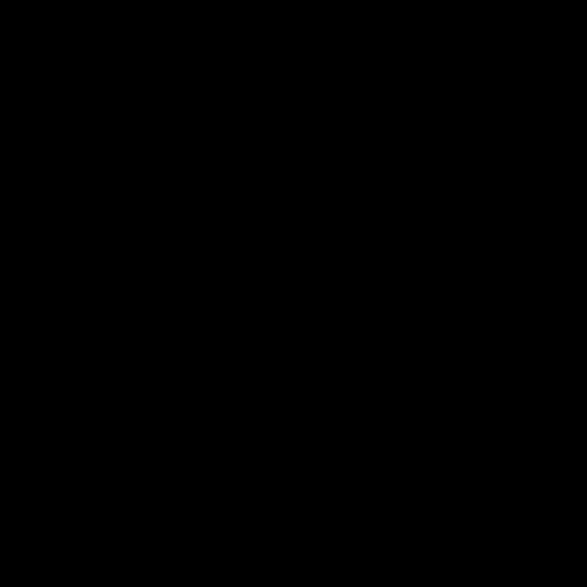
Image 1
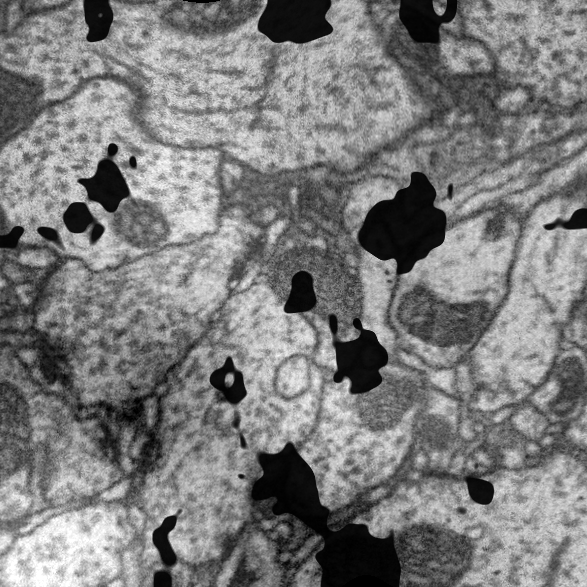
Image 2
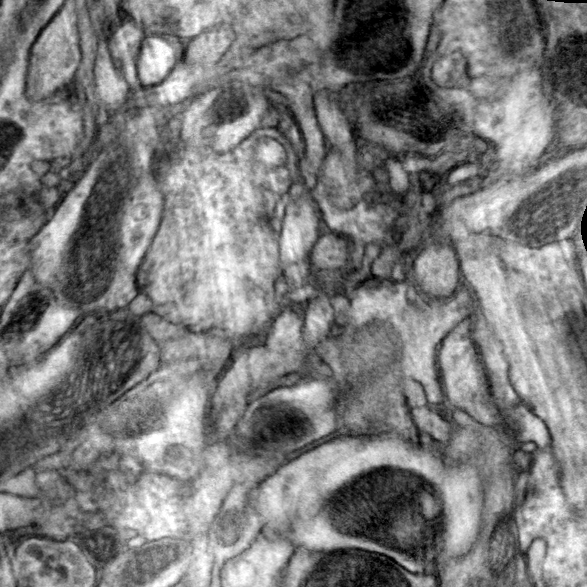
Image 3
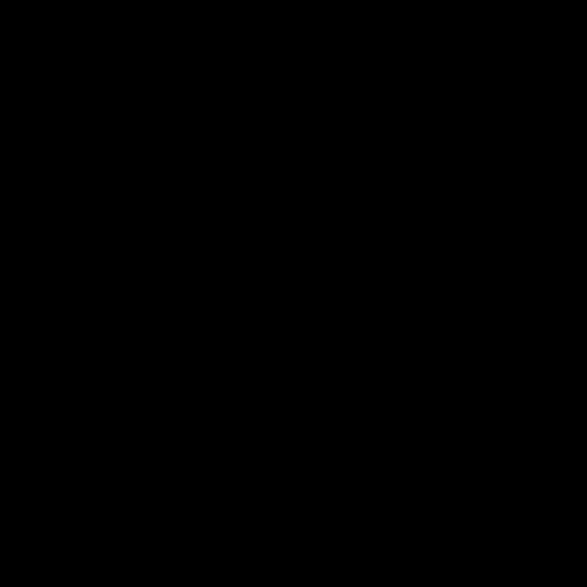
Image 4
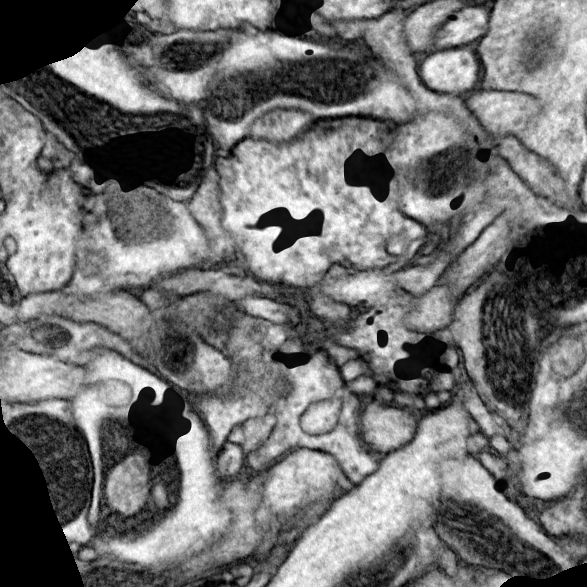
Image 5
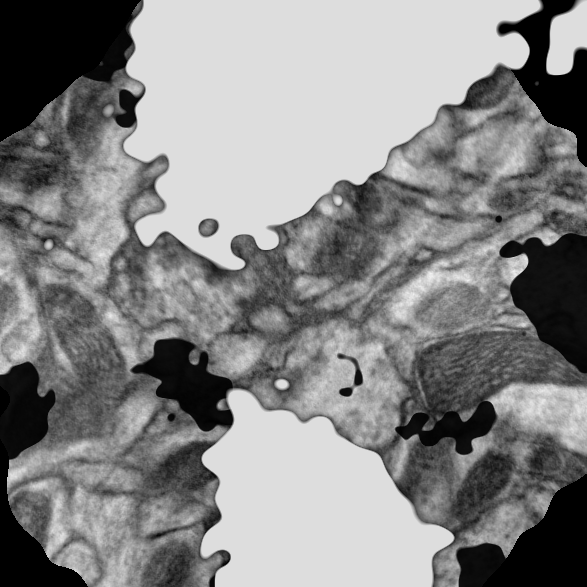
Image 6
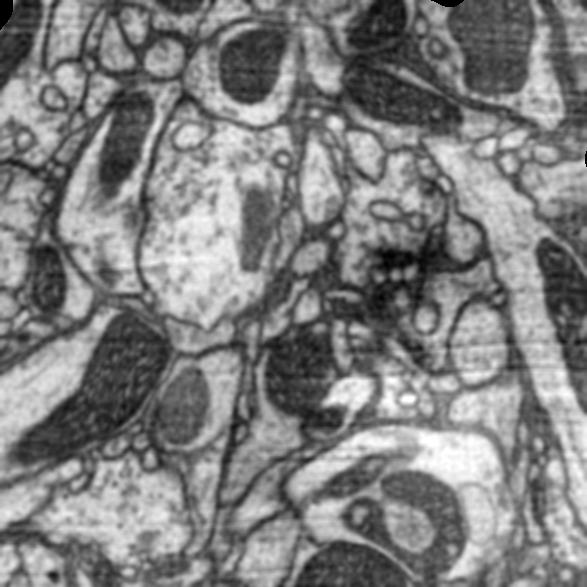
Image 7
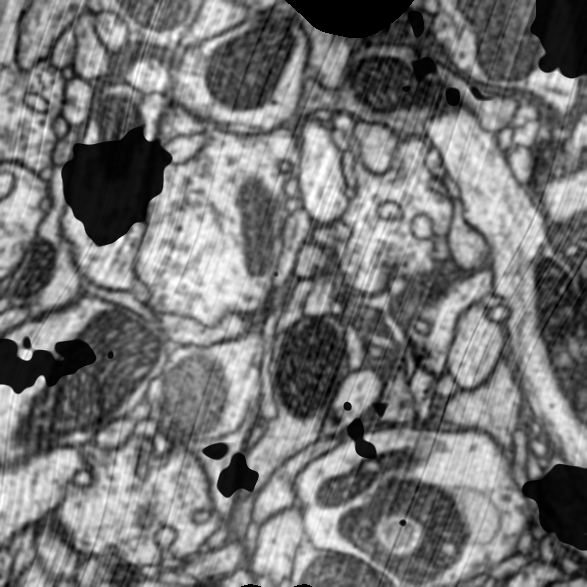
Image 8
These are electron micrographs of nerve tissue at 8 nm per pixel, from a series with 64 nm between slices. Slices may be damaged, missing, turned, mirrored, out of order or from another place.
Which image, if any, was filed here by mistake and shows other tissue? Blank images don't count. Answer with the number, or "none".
2

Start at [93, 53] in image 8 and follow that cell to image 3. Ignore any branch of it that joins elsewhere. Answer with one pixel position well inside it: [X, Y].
[111, 90]

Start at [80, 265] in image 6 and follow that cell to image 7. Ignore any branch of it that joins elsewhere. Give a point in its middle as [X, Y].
[487, 149]

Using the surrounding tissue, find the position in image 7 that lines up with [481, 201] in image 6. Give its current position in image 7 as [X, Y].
[244, 516]

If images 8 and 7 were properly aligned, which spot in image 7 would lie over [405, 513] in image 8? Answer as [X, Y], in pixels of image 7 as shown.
[415, 507]

